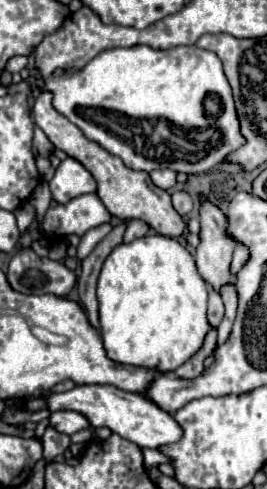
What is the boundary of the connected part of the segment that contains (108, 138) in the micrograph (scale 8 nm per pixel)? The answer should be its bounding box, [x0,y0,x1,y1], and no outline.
[40,46,246,174]

